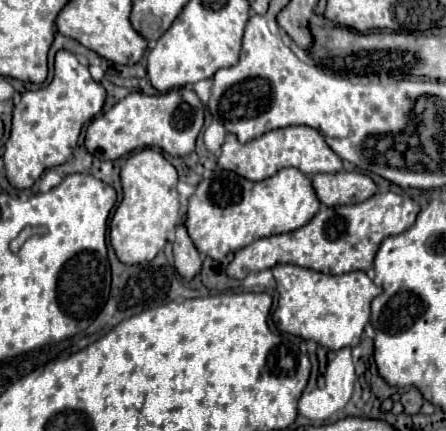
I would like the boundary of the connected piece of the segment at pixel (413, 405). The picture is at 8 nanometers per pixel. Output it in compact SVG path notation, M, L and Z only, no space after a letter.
M414 388L412 392L408 392L406 394L406 398L404 398L404 410L408 412L408 414L416 414L418 410L420 410L420 406L422 406L422 394Z

